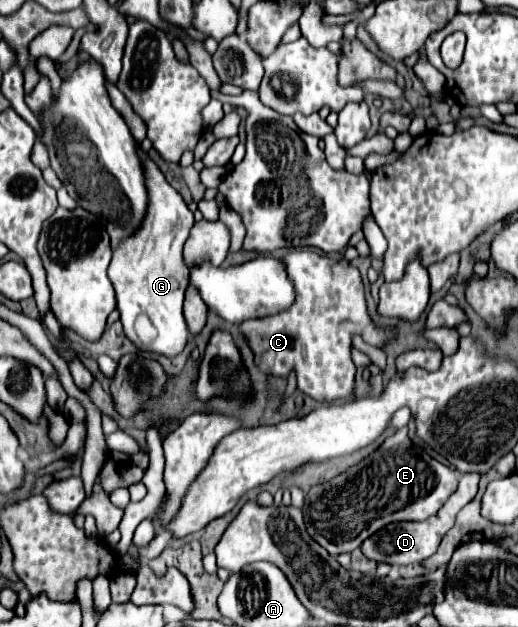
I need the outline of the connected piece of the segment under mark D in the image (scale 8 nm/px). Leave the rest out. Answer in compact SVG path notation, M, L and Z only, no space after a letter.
M464 474L460 478L460 488L456 490L456 494L452 494L452 498L444 504L444 508L436 516L432 516L424 522L394 522L394 524L384 526L372 538L364 540L364 544L362 544L364 556L374 562L386 562L390 566L408 566L408 564L416 564L416 562L430 558L438 550L446 532L454 526L458 512L476 496L478 480L480 480L480 474Z

